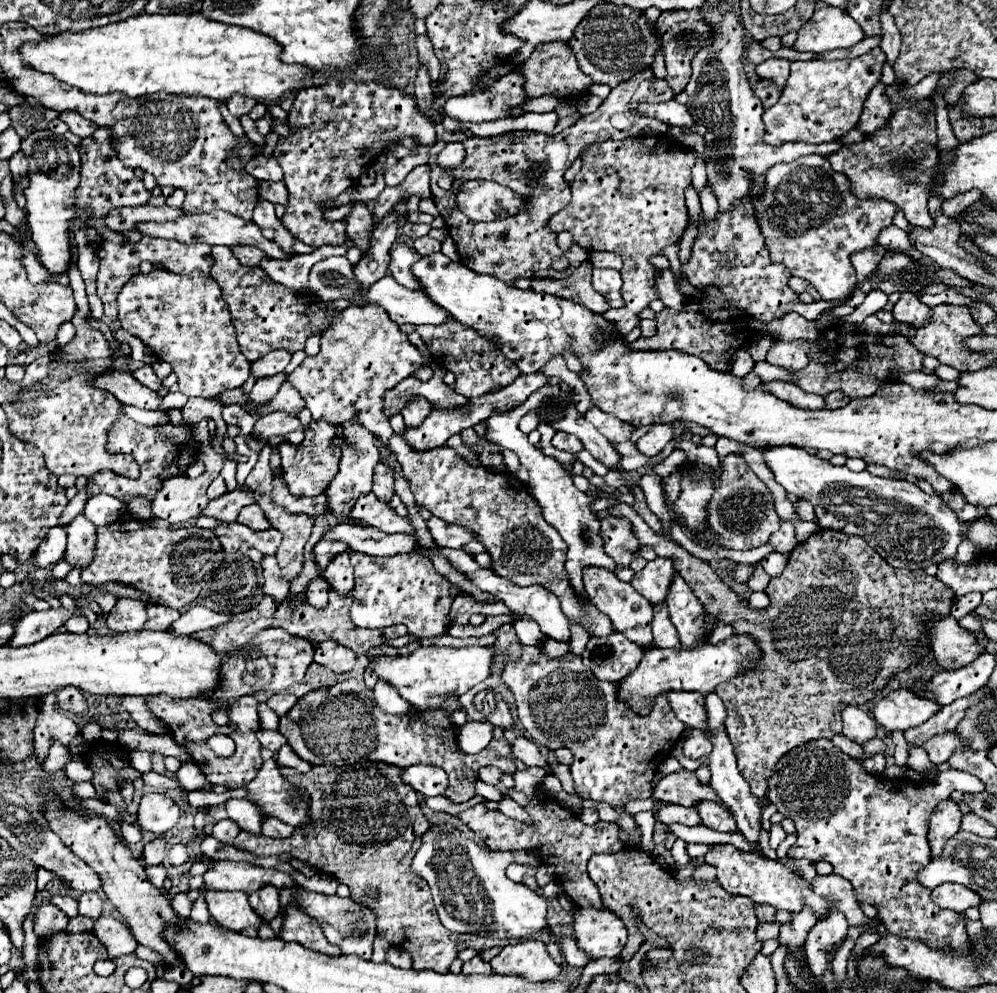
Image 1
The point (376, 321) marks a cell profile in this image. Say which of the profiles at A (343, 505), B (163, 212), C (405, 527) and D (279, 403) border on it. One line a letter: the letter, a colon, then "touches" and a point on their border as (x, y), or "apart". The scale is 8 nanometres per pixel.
A: touches (360, 424)
B: apart
C: touches (414, 526)
D: touches (298, 392)

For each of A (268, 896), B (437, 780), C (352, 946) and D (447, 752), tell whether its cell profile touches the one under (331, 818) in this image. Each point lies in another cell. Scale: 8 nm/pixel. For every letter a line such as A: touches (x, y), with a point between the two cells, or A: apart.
A: apart
B: touches (407, 782)
C: touches (370, 908)
D: touches (357, 762)

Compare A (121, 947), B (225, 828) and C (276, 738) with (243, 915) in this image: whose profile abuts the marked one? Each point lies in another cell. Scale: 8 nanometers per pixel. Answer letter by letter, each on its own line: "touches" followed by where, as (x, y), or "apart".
A: apart
B: apart
C: apart

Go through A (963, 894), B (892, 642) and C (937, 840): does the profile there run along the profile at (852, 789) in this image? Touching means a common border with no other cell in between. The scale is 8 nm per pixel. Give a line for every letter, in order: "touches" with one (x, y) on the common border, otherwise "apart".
A: touches (941, 907)
B: touches (783, 756)
C: touches (928, 825)

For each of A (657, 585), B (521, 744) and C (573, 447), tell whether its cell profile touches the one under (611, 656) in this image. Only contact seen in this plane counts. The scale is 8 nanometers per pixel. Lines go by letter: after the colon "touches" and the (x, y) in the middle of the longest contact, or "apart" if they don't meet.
A: apart
B: apart
C: apart

